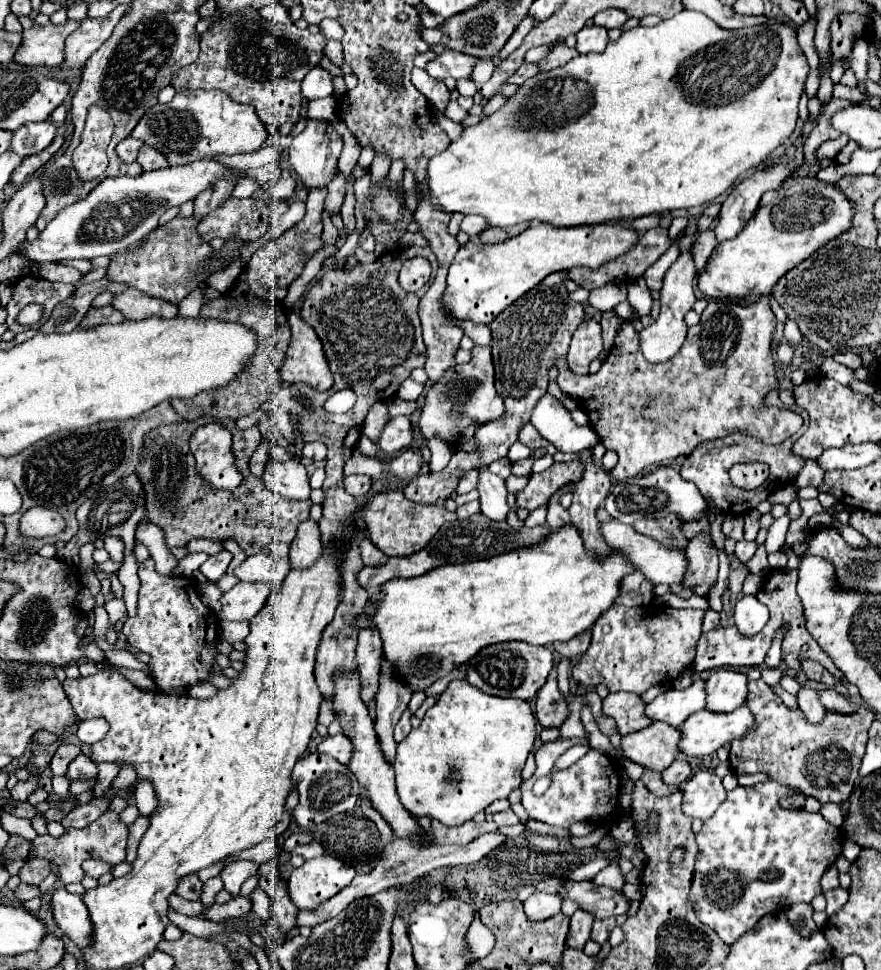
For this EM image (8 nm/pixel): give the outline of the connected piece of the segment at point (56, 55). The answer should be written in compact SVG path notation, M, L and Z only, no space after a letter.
M68 19L64 25L34 25L24 31L24 45L14 55L22 65L62 65L64 43L70 33L80 27L80 21Z

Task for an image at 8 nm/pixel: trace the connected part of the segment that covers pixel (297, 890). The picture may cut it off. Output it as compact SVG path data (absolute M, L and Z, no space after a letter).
M322 855L306 861L288 877L288 893L298 909L316 909L356 877L356 869L336 857Z

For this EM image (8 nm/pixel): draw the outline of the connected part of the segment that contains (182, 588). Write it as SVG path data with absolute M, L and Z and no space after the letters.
M152 559L138 565L138 577L138 615L126 619L122 633L130 645L152 657L150 669L154 673L154 683L162 689L192 687L208 683L212 675L222 675L214 661L218 655L218 623L212 611L202 603L198 589L190 581L184 581L184 577L160 575Z

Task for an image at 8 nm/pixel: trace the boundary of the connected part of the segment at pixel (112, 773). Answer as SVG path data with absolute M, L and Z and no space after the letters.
M118 761L110 763L94 763L98 769L98 785L94 787L94 795L104 795L104 791L110 787L112 779L118 775Z

